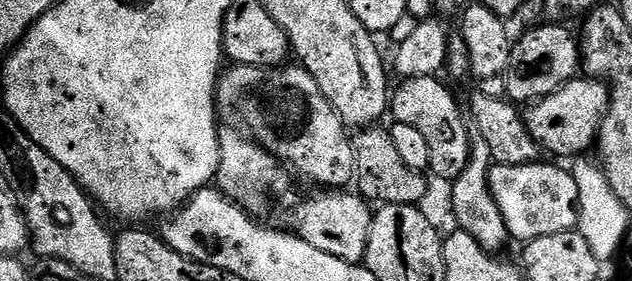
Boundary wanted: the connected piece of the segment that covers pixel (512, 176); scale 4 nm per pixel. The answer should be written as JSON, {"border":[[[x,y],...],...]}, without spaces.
{"border":[[[497,163],[489,171],[489,191],[505,220],[508,236],[520,243],[570,232],[577,224],[577,184],[572,172],[557,165],[541,164]]]}

